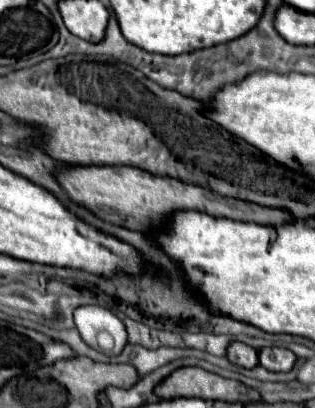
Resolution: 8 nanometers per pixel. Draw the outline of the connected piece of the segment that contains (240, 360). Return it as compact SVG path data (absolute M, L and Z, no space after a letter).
M233 342L229 346L229 350L227 350L227 358L233 364L241 366L241 368L255 368L255 366L259 366L259 352L255 348L243 344L243 342Z

